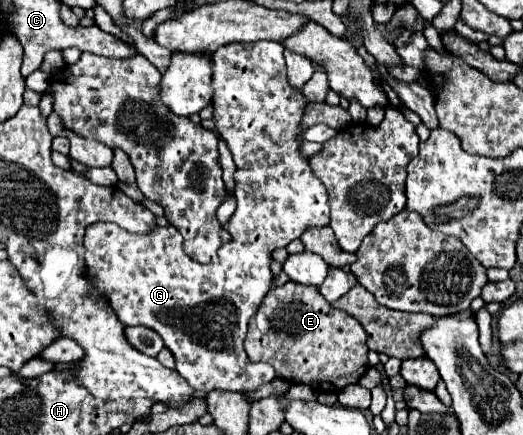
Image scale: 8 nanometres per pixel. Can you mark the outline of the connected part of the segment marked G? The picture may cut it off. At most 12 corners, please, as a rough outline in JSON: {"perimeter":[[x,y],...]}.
{"perimeter":[[277,41],[213,53],[237,211],[219,263],[175,227],[85,231],[87,279],[201,393],[247,391],[271,253],[329,225]]}

